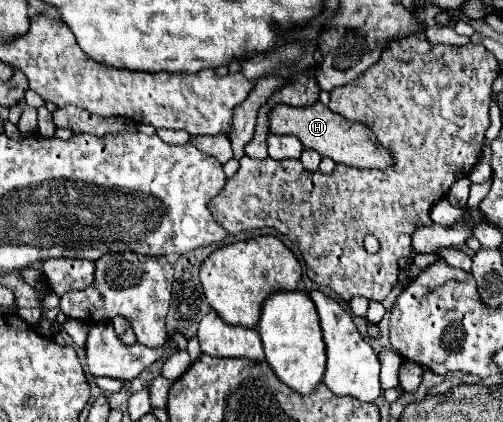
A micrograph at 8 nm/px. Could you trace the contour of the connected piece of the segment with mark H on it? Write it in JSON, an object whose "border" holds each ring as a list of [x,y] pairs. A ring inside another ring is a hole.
{"border":[[[317,101],[313,107],[289,107],[277,105],[269,115],[269,129],[281,135],[295,135],[305,149],[317,151],[321,157],[331,157],[335,163],[343,163],[349,167],[371,167],[371,169],[387,169],[393,165],[391,151],[383,147],[375,133],[363,123],[351,123],[341,115],[333,113],[327,105]]]}

